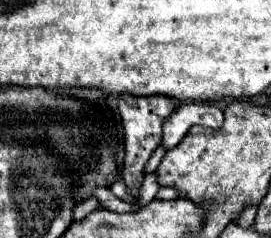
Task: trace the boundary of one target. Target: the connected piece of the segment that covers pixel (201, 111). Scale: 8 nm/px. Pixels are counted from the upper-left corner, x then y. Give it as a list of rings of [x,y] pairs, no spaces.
[[[184,102],[176,112],[172,112],[164,120],[162,142],[164,150],[174,148],[187,134],[188,128],[194,124],[220,128],[224,122],[224,114],[216,102]]]

